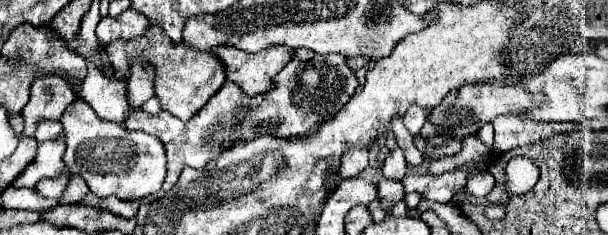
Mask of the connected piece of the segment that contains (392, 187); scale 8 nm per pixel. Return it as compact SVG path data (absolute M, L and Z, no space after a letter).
M381 174L381 176L379 176L379 184L377 184L377 188L379 188L379 198L383 200L381 206L383 206L385 212L389 212L389 202L401 198L401 182L397 182L397 180L389 180L389 178L385 178L385 176Z

